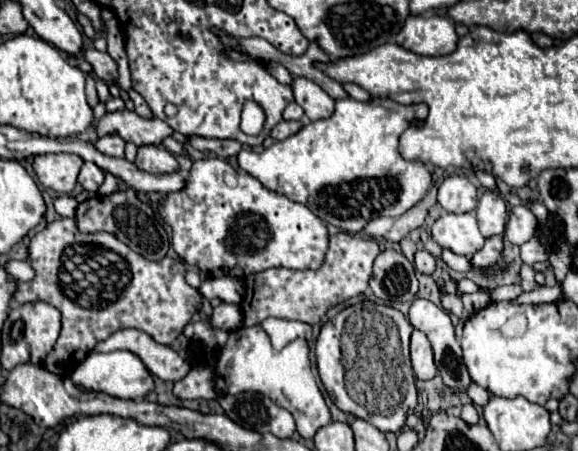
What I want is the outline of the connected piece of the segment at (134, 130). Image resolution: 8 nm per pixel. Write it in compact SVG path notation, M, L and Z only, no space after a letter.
M121 109L113 113L105 113L97 121L99 137L117 133L125 141L133 141L137 147L141 145L159 145L163 137L171 135L173 129L161 119L141 119L135 111Z

